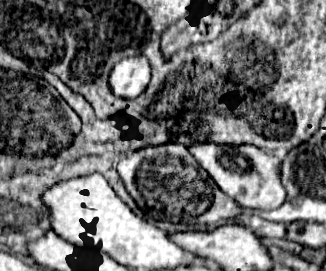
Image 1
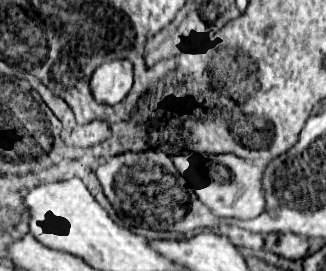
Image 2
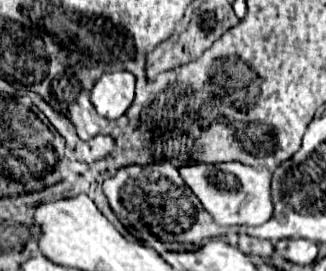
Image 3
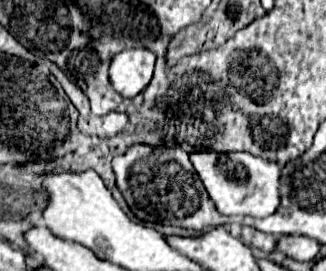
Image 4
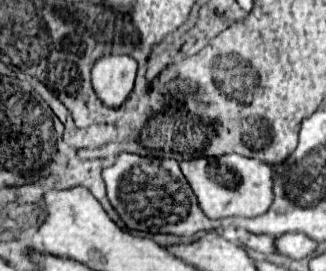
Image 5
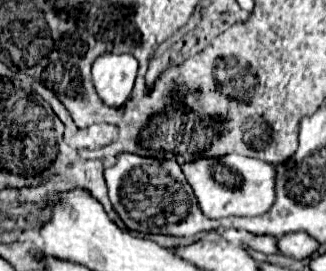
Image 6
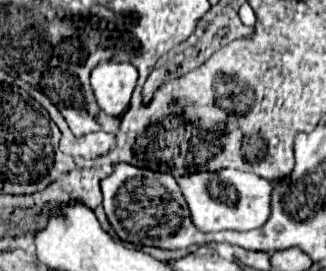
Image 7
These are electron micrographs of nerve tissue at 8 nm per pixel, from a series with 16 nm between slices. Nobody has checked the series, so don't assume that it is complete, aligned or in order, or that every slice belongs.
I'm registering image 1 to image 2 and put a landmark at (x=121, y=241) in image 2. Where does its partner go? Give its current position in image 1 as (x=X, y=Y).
(x=145, y=236)

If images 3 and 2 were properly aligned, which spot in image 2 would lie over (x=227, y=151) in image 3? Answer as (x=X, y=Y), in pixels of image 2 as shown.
(x=223, y=143)

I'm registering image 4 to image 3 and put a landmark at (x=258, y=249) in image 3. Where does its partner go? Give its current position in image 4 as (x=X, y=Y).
(x=258, y=241)

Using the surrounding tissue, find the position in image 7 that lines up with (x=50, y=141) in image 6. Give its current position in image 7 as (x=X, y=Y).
(x=46, y=148)

